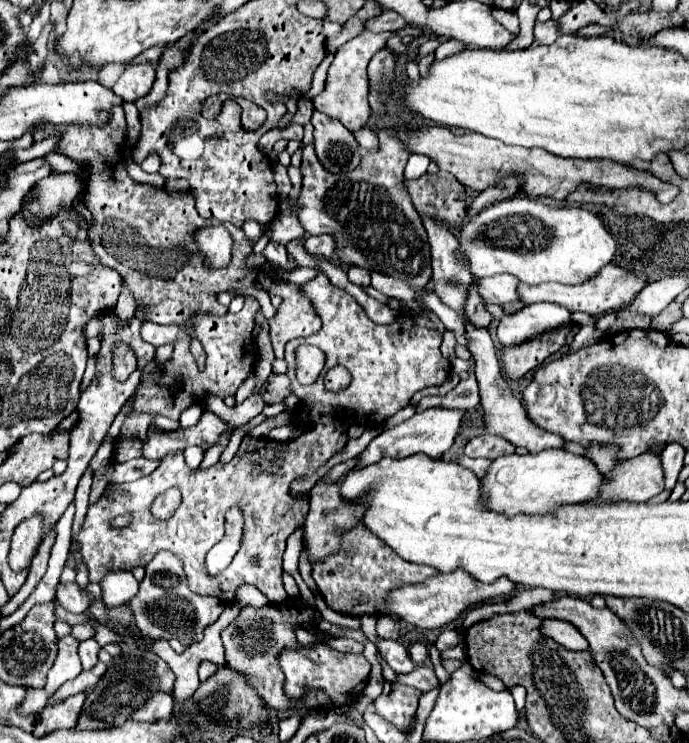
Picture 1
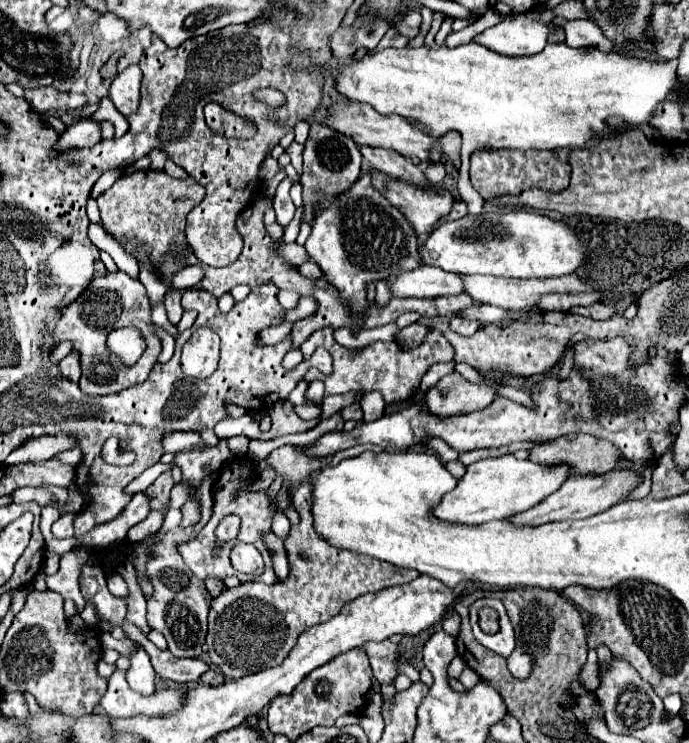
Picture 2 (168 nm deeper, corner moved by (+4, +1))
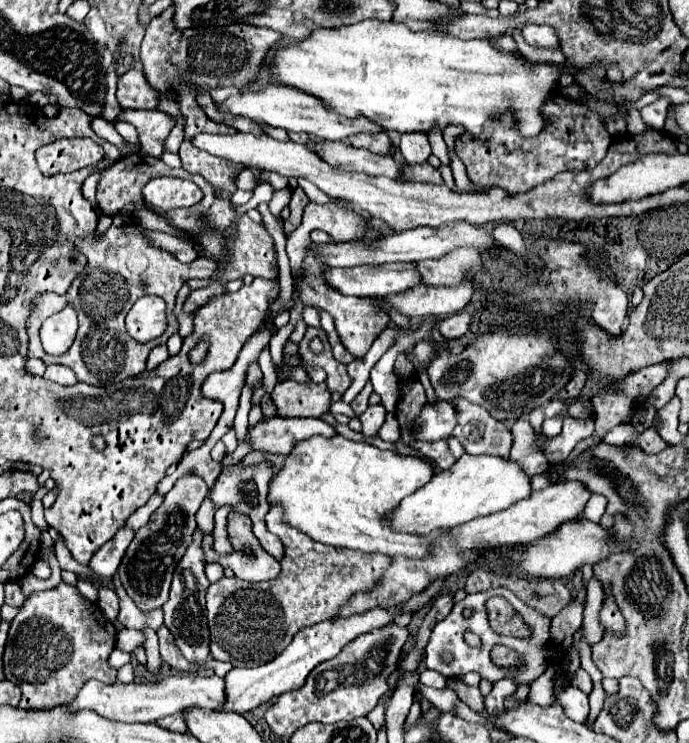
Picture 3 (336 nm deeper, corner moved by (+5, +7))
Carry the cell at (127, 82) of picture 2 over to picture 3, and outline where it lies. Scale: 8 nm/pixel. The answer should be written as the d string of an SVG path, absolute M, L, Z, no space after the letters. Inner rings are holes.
M141 69L119 75L117 101L123 109L155 109L155 89L147 85Z

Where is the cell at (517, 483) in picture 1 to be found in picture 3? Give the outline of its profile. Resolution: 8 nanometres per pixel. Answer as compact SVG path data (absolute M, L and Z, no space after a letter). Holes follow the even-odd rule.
M463 455L447 471L439 471L433 481L423 489L417 489L411 497L405 497L399 503L399 509L391 513L393 529L407 533L429 533L431 529L451 529L461 523L467 523L475 517L503 511L515 501L521 501L531 495L531 477L525 469L505 457L495 455Z

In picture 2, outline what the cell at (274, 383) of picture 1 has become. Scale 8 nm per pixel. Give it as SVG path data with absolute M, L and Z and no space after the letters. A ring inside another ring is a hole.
M300 381L298 387L290 393L288 401L290 401L292 405L306 405L306 391L308 391L308 385L310 385L310 381Z

